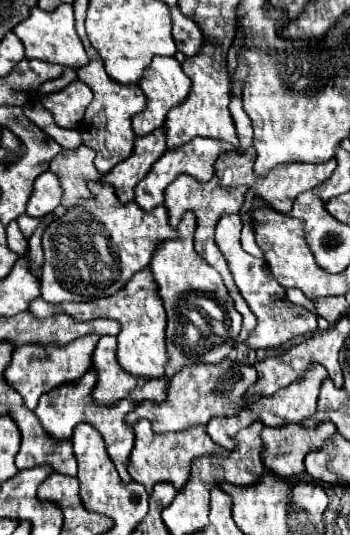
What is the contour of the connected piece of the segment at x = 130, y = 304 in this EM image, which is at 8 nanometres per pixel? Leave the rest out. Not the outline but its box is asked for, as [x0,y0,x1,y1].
[28,268,168,378]

